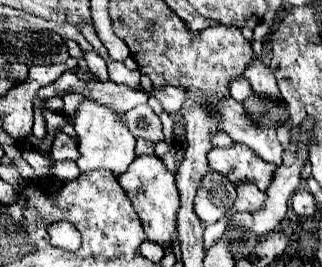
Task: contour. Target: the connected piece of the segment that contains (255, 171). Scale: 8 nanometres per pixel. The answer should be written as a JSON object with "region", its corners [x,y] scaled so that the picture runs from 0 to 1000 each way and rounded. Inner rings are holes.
{"region":[[[720,539],[714,554],[658,554],[646,569],[646,622],[720,674],[727,689],[783,682],[814,719],[845,689],[857,622],[814,599],[764,539]]]}

